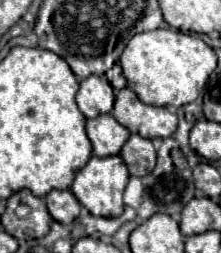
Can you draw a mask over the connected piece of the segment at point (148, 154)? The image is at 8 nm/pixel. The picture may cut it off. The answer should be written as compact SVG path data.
M132 134L128 142L122 146L120 156L124 158L128 172L132 176L146 176L154 170L156 164L156 150L148 138Z

